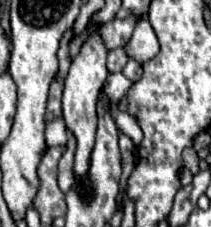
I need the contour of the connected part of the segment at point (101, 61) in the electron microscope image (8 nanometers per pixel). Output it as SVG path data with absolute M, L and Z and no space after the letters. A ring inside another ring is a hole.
M93 34L81 48L81 52L73 58L69 74L65 78L63 88L63 120L67 124L67 130L73 132L77 140L75 150L75 164L73 174L75 176L87 176L87 160L91 158L91 144L95 144L95 128L97 128L97 98L101 92L101 86L107 78L107 48L103 46L101 38Z

